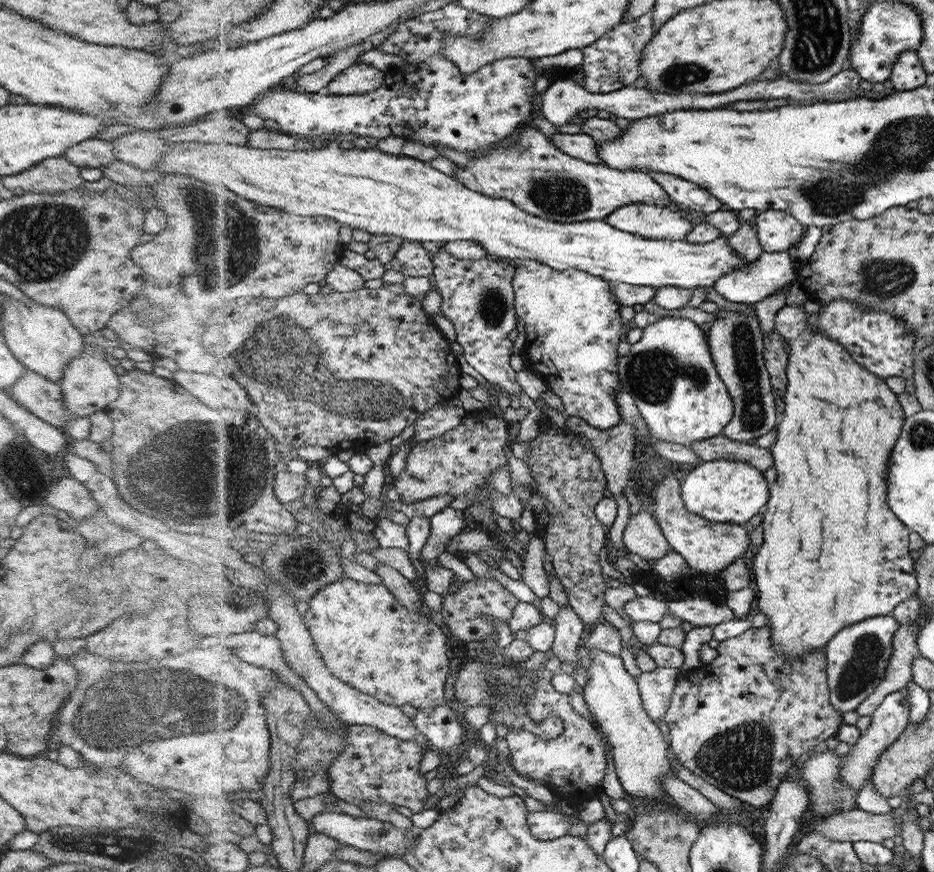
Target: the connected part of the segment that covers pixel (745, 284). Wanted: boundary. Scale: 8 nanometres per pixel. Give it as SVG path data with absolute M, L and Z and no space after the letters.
M787 251L763 252L752 266L748 266L744 270L730 272L730 274L724 274L724 277L718 278L713 284L713 288L728 302L756 305L765 297L772 296L784 289L785 286L789 286L793 280L795 280L794 261L792 261Z

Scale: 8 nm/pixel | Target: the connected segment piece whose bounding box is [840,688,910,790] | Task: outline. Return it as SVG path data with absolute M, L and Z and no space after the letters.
M907 688L889 694L882 702L882 705L872 714L870 728L861 732L860 739L856 745L852 745L850 752L843 756L843 764L840 765L840 782L848 784L854 790L861 790L866 782L873 778L874 766L877 758L898 740L898 736L906 730L909 724L910 703L907 699Z

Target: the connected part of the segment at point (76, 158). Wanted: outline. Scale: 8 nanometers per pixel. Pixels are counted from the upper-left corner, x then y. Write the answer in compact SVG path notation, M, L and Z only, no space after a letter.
M94 137L72 145L64 156L77 167L88 166L99 169L116 160L113 143Z

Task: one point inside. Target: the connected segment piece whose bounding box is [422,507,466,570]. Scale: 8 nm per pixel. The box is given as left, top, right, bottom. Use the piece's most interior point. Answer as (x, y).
(449, 523)

